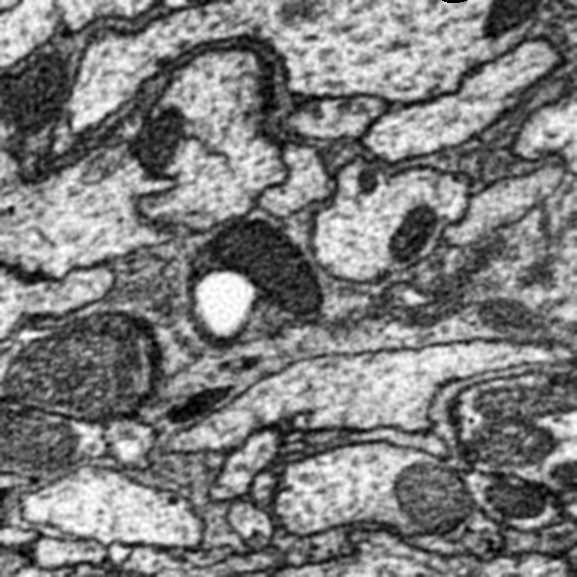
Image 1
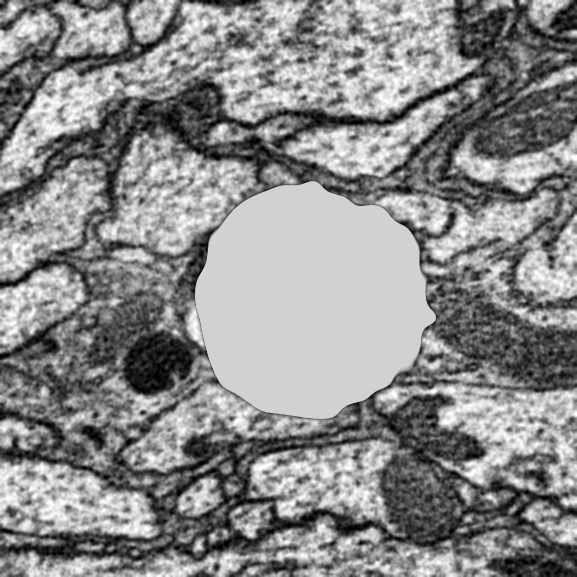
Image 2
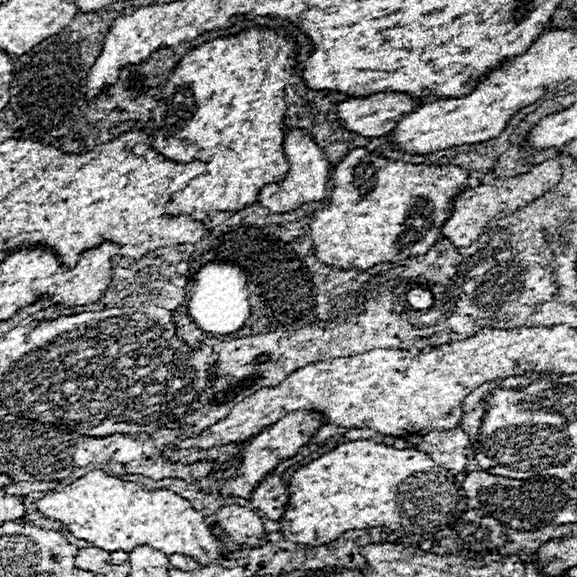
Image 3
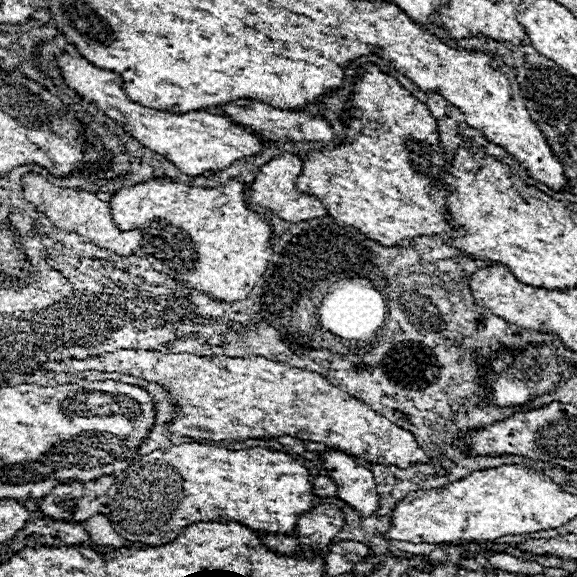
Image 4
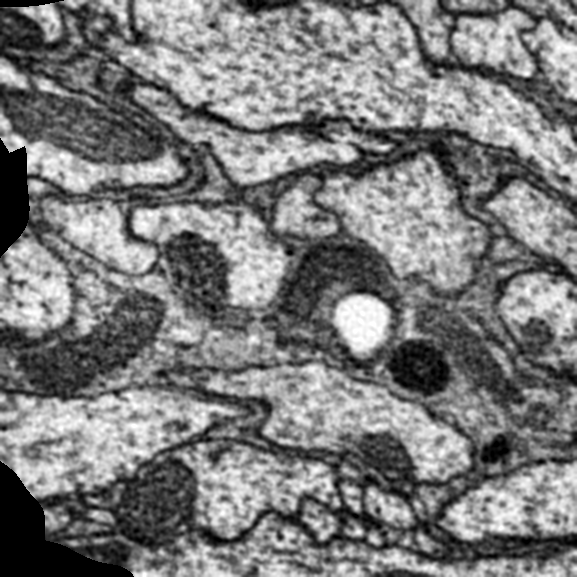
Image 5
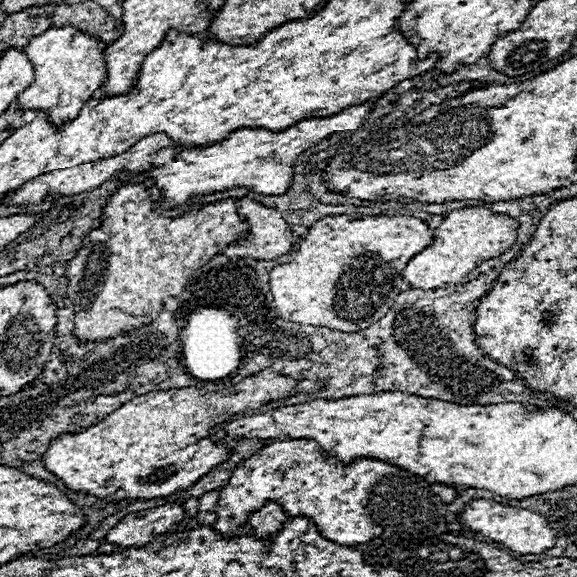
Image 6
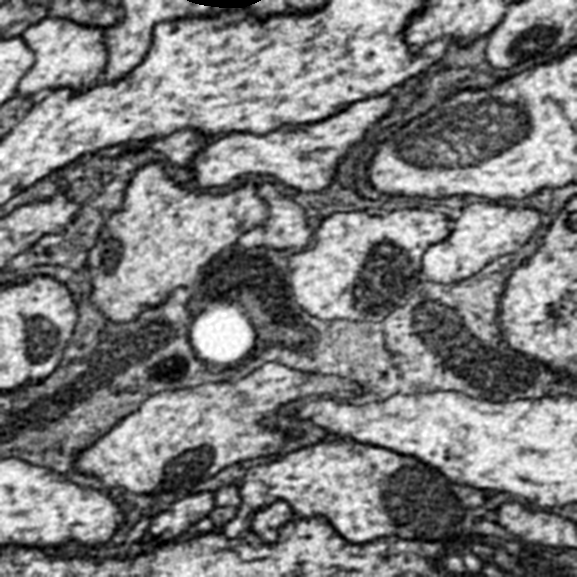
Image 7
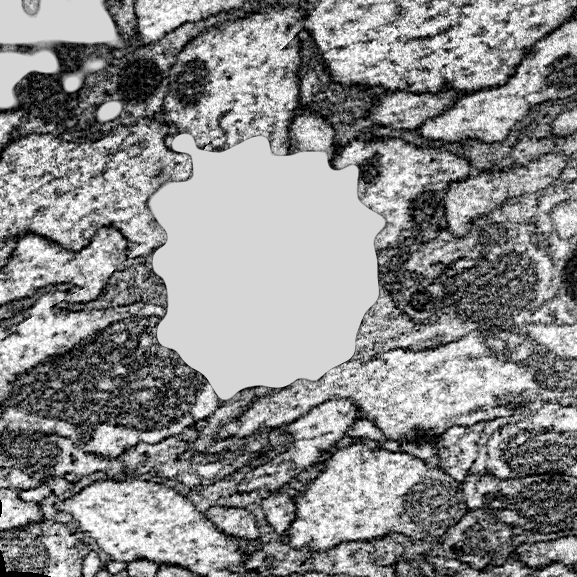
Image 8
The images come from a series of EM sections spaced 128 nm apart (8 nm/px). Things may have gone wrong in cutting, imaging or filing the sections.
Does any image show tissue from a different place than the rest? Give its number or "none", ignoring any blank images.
none

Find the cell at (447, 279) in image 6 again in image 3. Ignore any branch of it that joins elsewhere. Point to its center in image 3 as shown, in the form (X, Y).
(501, 196)

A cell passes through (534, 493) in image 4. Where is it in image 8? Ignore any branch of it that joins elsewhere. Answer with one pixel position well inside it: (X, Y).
(130, 520)

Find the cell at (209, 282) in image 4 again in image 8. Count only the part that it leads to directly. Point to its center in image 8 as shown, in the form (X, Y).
(384, 192)

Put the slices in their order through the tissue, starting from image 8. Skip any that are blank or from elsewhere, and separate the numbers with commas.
8, 3, 1, 4, 2, 5, 7, 6

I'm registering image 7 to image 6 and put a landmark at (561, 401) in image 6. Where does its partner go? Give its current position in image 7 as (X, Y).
(573, 400)

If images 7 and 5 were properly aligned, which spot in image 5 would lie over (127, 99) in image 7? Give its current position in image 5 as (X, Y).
(440, 100)

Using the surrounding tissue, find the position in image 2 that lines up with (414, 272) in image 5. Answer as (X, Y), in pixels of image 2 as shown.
(162, 269)

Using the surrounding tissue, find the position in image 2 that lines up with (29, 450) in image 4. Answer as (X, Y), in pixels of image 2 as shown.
(538, 446)

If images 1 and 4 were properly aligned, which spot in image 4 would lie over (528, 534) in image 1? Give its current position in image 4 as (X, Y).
(48, 534)

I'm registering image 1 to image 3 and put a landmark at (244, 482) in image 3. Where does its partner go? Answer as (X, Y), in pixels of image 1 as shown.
(250, 478)

